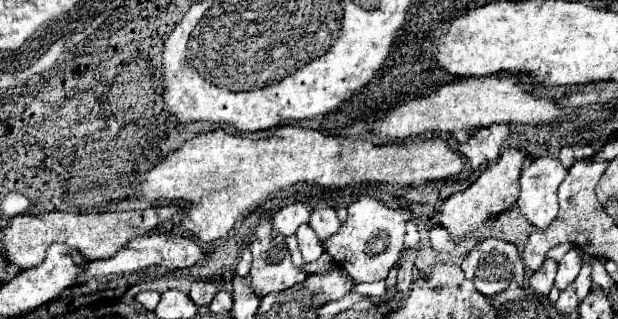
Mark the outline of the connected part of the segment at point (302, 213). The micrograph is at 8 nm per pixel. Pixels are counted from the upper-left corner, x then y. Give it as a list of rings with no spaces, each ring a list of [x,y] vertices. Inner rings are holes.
[[[295,202],[295,204],[289,204],[285,208],[281,208],[273,218],[271,218],[271,224],[273,224],[273,230],[271,230],[271,238],[277,238],[281,236],[283,240],[293,236],[297,226],[303,224],[305,220],[309,220],[309,214],[311,210],[303,204],[303,202]]]

